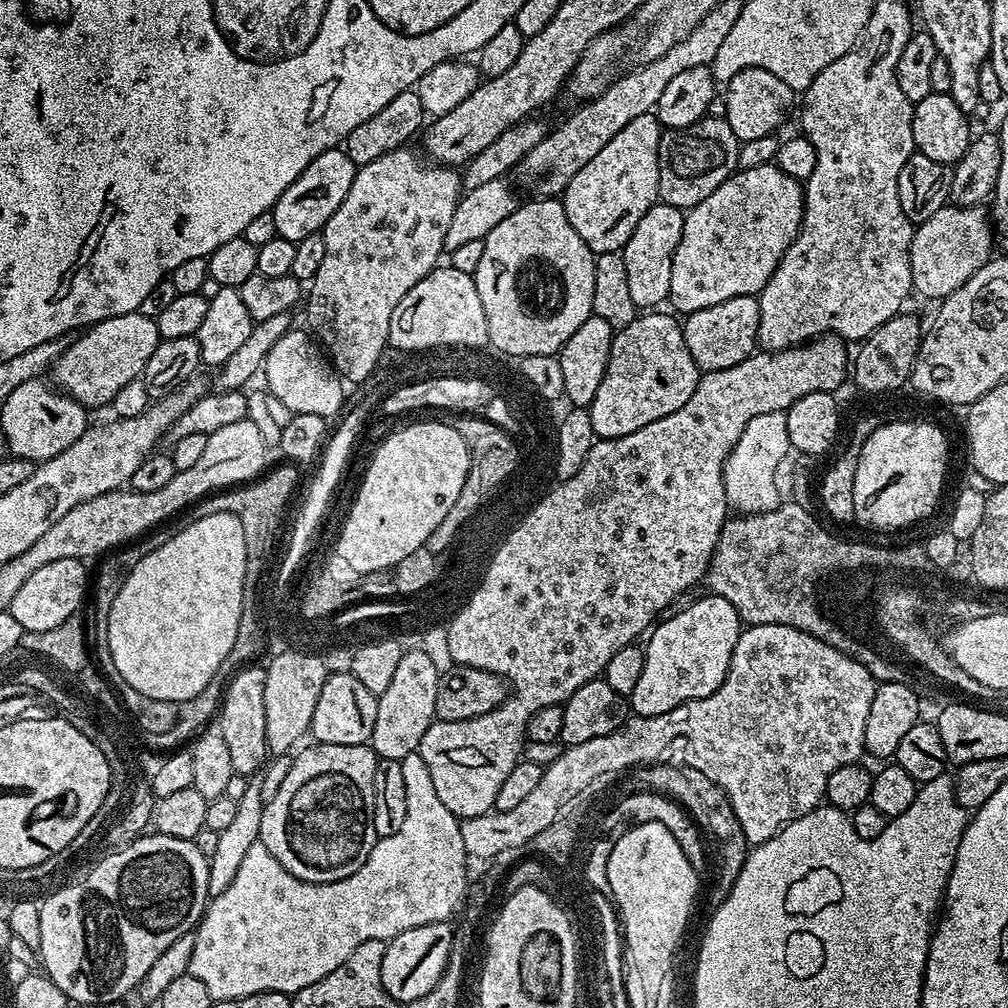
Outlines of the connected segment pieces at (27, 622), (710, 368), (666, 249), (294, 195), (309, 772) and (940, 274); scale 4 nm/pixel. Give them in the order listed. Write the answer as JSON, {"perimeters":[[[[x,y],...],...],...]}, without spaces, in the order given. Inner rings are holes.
{"perimeters":[[[[62,558],[34,570],[34,574],[18,586],[18,594],[14,594],[14,602],[10,602],[8,607],[18,626],[22,626],[25,632],[54,630],[54,626],[62,626],[66,618],[77,615],[81,611],[80,603],[83,600],[85,603],[90,588],[90,572],[84,568],[87,567],[83,560]]],[[[756,296],[726,298],[726,302],[718,302],[718,306],[689,312],[682,320],[686,346],[701,373],[726,370],[750,358],[758,348],[759,325],[760,302]]],[[[657,202],[642,214],[634,234],[623,246],[622,255],[626,262],[626,279],[630,285],[630,294],[634,297],[637,309],[656,310],[665,303],[670,294],[670,270],[674,266],[674,250],[682,238],[685,209],[675,208],[663,202]]],[[[337,146],[318,154],[318,158],[314,158],[314,162],[310,162],[310,166],[306,166],[306,170],[302,170],[302,174],[298,174],[290,186],[286,186],[272,207],[277,236],[297,241],[315,232],[323,232],[334,210],[342,206],[342,198],[346,198],[350,185],[354,183],[357,167],[343,147]]],[[[313,743],[311,747],[301,747],[295,753],[290,774],[286,774],[282,786],[278,786],[278,794],[266,801],[259,843],[264,844],[276,861],[287,872],[294,874],[294,878],[311,884],[325,884],[350,878],[350,874],[354,874],[354,870],[366,862],[370,850],[376,845],[378,837],[372,815],[374,770],[378,757],[368,744],[342,746]]],[[[974,204],[946,206],[938,214],[930,214],[926,222],[915,225],[910,242],[910,270],[917,293],[940,302],[993,258],[994,224],[982,209]]]]}

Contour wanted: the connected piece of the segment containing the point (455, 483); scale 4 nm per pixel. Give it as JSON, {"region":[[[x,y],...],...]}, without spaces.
{"region":[[[428,418],[428,428],[416,428],[411,422],[405,423],[403,426],[397,427],[400,436],[394,430],[387,433],[387,440],[381,442],[376,448],[376,453],[372,456],[372,461],[368,464],[368,469],[364,472],[364,481],[355,489],[360,500],[354,502],[354,510],[352,511],[352,521],[346,525],[344,542],[341,545],[341,559],[353,573],[363,574],[365,572],[373,572],[374,570],[382,570],[394,566],[398,560],[401,560],[407,553],[416,552],[426,542],[426,538],[430,538],[430,534],[434,530],[434,526],[444,517],[444,514],[450,510],[453,499],[458,494],[462,481],[466,478],[468,467],[470,466],[470,454],[466,442],[462,438],[462,434],[458,434],[458,430],[451,423],[439,424],[436,418]]]}

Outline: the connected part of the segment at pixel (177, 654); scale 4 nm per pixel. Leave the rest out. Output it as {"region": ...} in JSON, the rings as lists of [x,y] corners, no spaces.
{"region":[[[219,512],[210,514],[206,518],[200,518],[193,525],[186,526],[180,534],[170,539],[170,542],[162,542],[158,550],[146,554],[130,570],[126,582],[122,582],[122,590],[118,590],[118,598],[114,598],[114,606],[110,606],[110,618],[108,619],[108,649],[110,658],[114,658],[114,666],[118,666],[118,674],[131,688],[138,690],[151,700],[165,700],[166,702],[178,702],[194,698],[206,687],[217,679],[216,671],[221,671],[226,662],[226,654],[230,654],[230,646],[234,646],[234,638],[238,638],[238,622],[242,618],[243,592],[246,587],[246,577],[250,572],[250,557],[246,550],[246,534],[242,534],[242,522],[234,514]]]}

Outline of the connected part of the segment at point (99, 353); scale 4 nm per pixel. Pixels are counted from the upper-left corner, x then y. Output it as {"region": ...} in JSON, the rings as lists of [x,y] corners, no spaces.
{"region":[[[139,310],[106,318],[77,336],[80,337],[69,348],[67,345],[51,365],[50,376],[52,372],[55,387],[89,410],[111,405],[114,394],[118,394],[126,382],[141,379],[150,354],[154,354],[161,341],[155,319],[143,316]]]}

